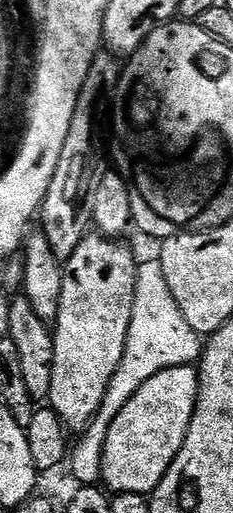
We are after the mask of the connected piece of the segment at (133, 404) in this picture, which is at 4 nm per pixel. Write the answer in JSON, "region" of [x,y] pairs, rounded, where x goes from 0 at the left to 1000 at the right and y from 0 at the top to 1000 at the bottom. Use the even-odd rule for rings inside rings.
{"region":[[[841,715],[700,721],[665,729],[665,737],[631,737],[631,745],[562,768],[562,784],[494,807],[494,823],[476,823],[459,838],[459,869],[442,869],[433,910],[446,949],[485,963],[652,963],[682,940],[700,940],[803,854],[803,830],[820,830],[841,782]]]}

